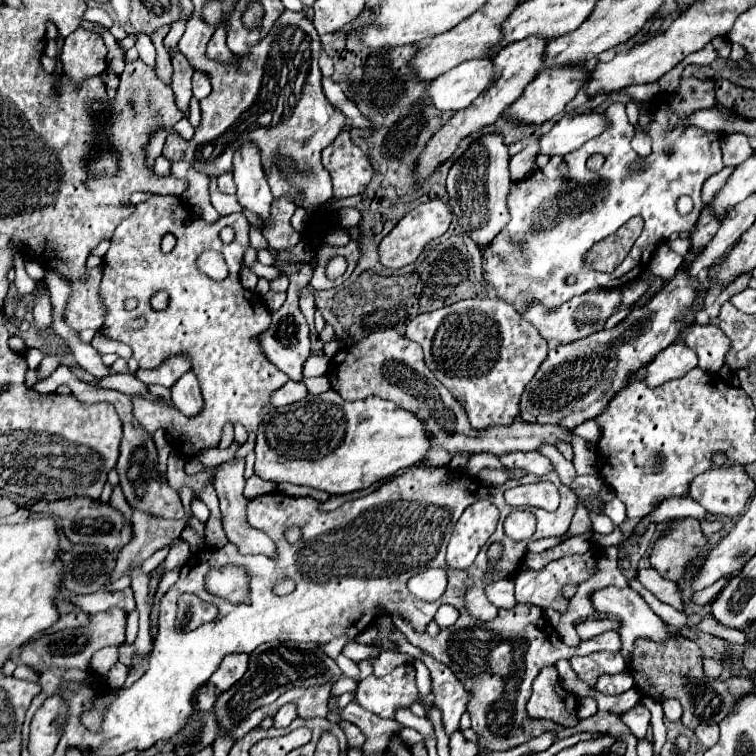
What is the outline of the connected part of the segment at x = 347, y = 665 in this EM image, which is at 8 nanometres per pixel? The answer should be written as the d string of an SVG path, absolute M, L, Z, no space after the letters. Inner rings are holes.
M339 655L339 657L335 659L335 663L341 667L341 671L343 671L343 675L345 675L345 677L359 679L359 667L357 667L357 663L355 663L355 661L351 661L351 659L347 659L347 657Z

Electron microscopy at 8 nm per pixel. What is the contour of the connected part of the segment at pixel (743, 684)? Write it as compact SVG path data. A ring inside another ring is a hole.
M679 637L667 643L653 643L649 639L637 639L635 649L631 653L631 677L635 679L635 689L645 697L653 697L655 701L665 699L679 699L683 705L681 723L689 729L695 729L699 723L719 723L725 713L729 713L735 699L753 691L749 679L731 675L725 681L721 677L709 681L703 671L703 653L697 651L699 647Z

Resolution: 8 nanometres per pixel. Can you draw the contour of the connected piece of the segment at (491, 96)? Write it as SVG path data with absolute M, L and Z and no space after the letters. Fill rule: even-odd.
M521 39L521 43L509 43L509 47L501 49L495 57L493 57L493 63L495 63L495 73L499 77L495 77L495 81L491 83L489 89L485 89L469 107L457 111L445 127L441 127L433 139L429 141L427 149L421 153L419 157L419 163L417 163L417 181L423 183L433 171L437 165L441 165L445 159L449 159L455 151L455 147L459 145L459 141L463 137L467 137L469 133L485 127L485 125L491 125L503 111L505 107L509 107L515 99L519 99L521 91L533 81L535 73L541 71L541 51L545 51L545 43L549 43L549 39Z

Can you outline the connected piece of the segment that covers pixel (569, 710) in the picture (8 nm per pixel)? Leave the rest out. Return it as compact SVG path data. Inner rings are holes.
M545 667L533 681L533 695L527 703L527 713L533 719L551 719L564 727L574 727L579 723L577 703L577 698L568 691L565 693L561 687L557 669Z

